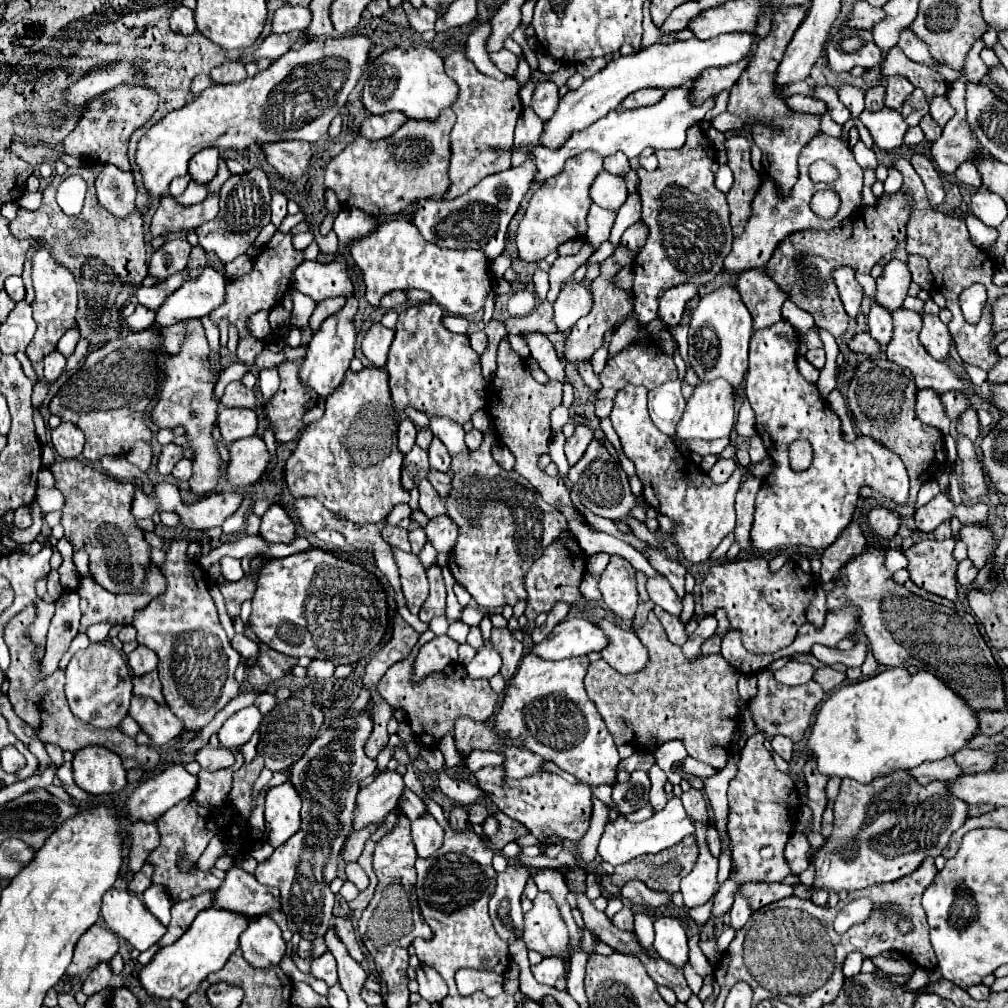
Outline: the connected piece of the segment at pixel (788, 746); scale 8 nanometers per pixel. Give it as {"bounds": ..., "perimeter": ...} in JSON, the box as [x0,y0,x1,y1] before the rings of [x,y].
{"bounds":[772,736,794,762],"perimeter":[[[776,736],[776,738],[772,740],[772,748],[774,748],[774,752],[776,752],[776,754],[780,754],[786,762],[790,762],[790,760],[792,760],[794,742],[792,742],[790,738],[786,738],[786,736]]]}

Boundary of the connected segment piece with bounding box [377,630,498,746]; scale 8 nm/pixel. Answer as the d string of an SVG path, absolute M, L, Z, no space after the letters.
M426 630L412 648L409 656L390 666L377 685L378 692L389 706L400 708L406 712L408 724L412 726L414 734L418 736L418 742L424 746L434 746L444 734L452 734L454 722L460 716L468 716L474 722L486 722L494 714L494 706L498 702L498 694L490 688L488 680L468 678L466 668L462 664L456 664L456 662L446 666L440 672L430 674L418 686L412 684L412 666L416 656L418 656L418 650L422 644L430 642L434 636L436 634L432 630Z

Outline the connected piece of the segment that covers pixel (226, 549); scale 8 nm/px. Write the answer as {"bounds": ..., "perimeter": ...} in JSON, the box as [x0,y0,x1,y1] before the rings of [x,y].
{"bounds":[200,536,266,570],"perimeter":[[[242,536],[234,542],[226,542],[218,548],[214,548],[208,556],[200,560],[202,568],[208,570],[212,562],[224,558],[224,556],[234,556],[234,558],[244,558],[248,554],[262,554],[262,548],[266,548],[266,542],[260,536]]]}

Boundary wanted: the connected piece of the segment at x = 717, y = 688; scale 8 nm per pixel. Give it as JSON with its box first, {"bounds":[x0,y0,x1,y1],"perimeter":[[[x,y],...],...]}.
{"bounds":[584,611,740,770],"perimeter":[[[653,611],[649,612],[646,624],[642,628],[638,628],[636,634],[642,640],[642,644],[648,648],[648,664],[644,670],[640,670],[636,674],[622,676],[603,659],[600,659],[598,662],[590,662],[586,680],[584,680],[588,696],[598,706],[616,746],[630,744],[636,750],[648,750],[652,742],[664,744],[668,740],[684,738],[684,746],[692,758],[696,758],[700,762],[708,762],[714,768],[722,770],[726,766],[732,738],[736,734],[734,730],[738,728],[738,712],[740,710],[736,706],[736,700],[740,696],[736,690],[736,682],[738,682],[740,674],[720,654],[702,656],[698,660],[686,660],[680,646],[674,646],[666,638],[666,632]]]}

